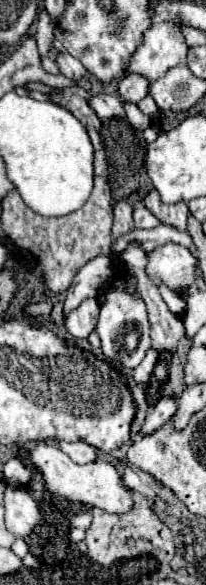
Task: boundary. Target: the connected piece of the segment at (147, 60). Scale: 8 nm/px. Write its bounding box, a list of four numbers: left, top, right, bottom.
[127,21,187,81]

